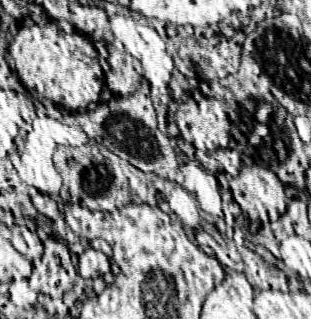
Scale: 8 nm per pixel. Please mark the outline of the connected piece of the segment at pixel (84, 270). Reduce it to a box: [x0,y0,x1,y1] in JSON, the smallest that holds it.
[78,247,110,279]

